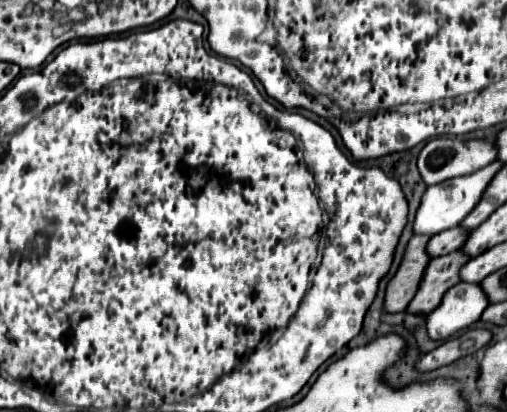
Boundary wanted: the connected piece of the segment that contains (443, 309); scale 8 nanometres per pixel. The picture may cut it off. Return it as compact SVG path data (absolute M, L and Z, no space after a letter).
M458 282L444 294L440 306L426 316L428 336L432 340L450 338L452 334L474 324L486 306L488 298L480 284Z

